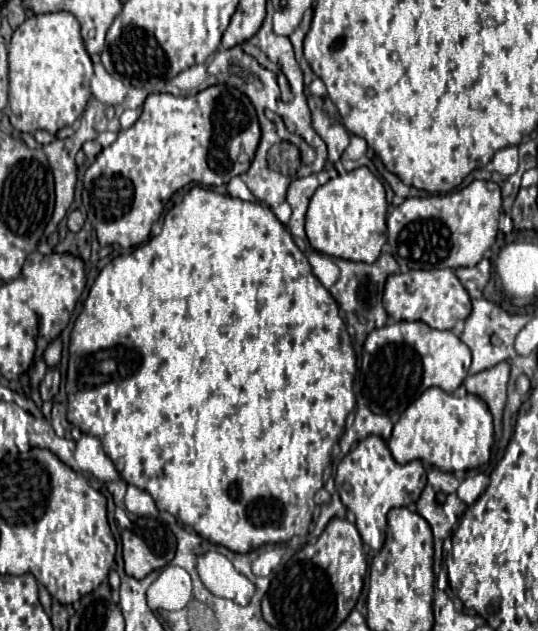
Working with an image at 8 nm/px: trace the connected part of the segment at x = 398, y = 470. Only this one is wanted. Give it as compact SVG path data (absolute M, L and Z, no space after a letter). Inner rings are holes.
M368 436L342 458L334 480L342 504L356 516L356 528L362 536L362 542L374 550L380 550L384 544L388 510L416 502L426 486L426 472L420 460L398 464L380 436Z

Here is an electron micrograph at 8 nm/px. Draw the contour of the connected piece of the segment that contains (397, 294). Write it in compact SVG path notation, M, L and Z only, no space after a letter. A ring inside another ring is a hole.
M450 268L442 270L410 270L408 274L392 274L384 288L384 308L394 320L420 320L436 330L452 330L458 320L466 320L472 312L470 296Z

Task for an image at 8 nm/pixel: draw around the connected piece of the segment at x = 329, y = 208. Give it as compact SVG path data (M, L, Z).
M356 168L330 178L316 190L306 214L306 234L310 246L318 252L370 264L380 256L388 240L386 214L388 202L382 182L368 168Z

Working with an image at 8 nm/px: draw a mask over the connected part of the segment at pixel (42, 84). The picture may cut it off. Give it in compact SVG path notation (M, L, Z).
M52 12L26 18L16 30L8 44L10 122L16 130L34 134L36 130L46 130L56 134L64 126L72 126L74 120L84 112L90 100L90 80L92 80L92 60L84 48L80 36L78 20L68 12Z

